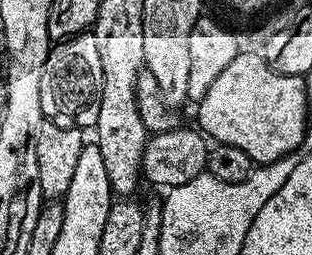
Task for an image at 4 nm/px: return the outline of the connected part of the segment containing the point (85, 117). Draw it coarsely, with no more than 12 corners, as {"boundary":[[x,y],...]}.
{"boundary":[[93,33],[51,45],[43,119],[93,128],[104,68]]}

